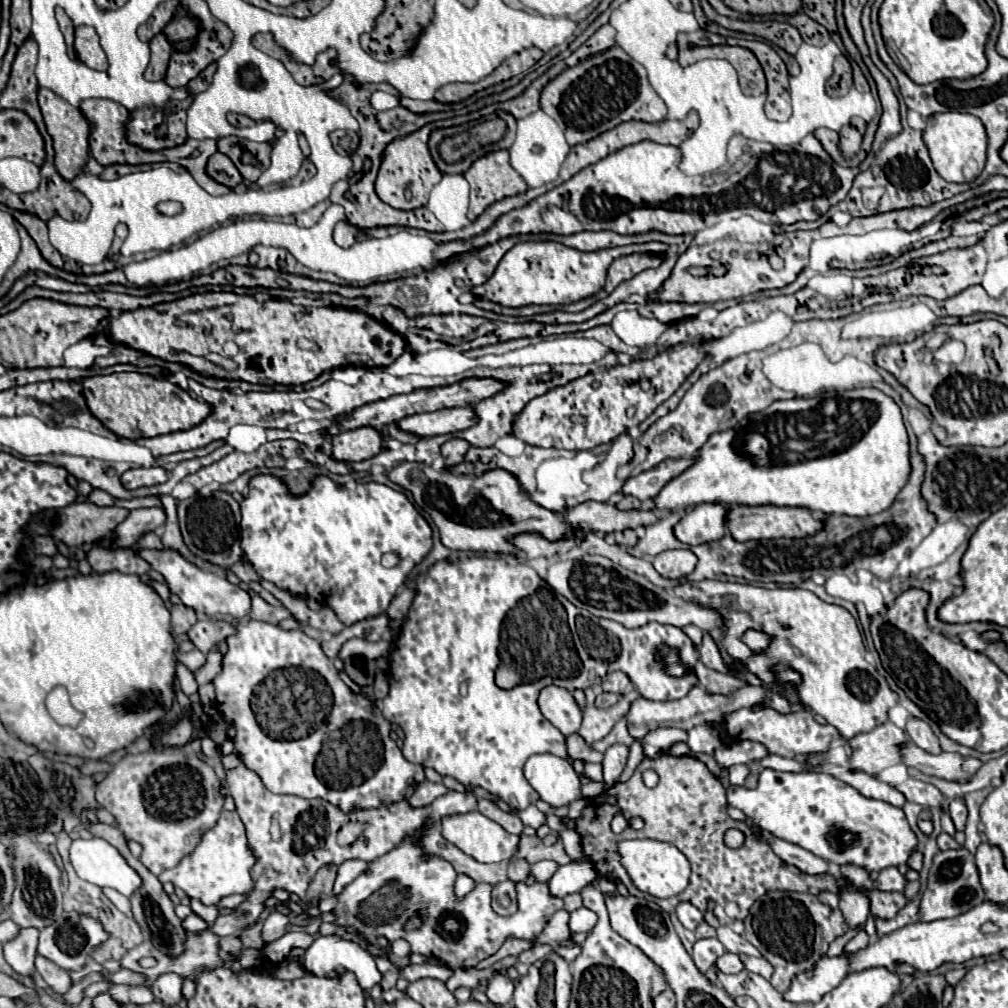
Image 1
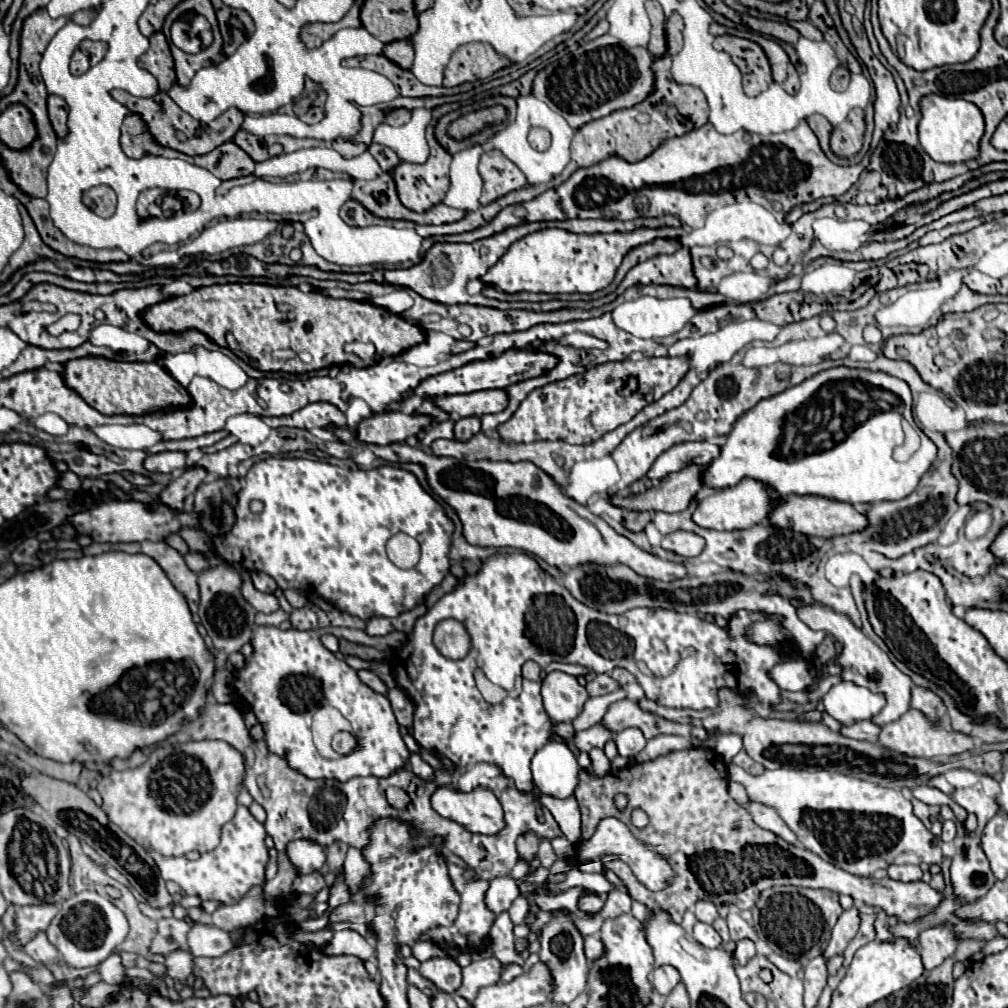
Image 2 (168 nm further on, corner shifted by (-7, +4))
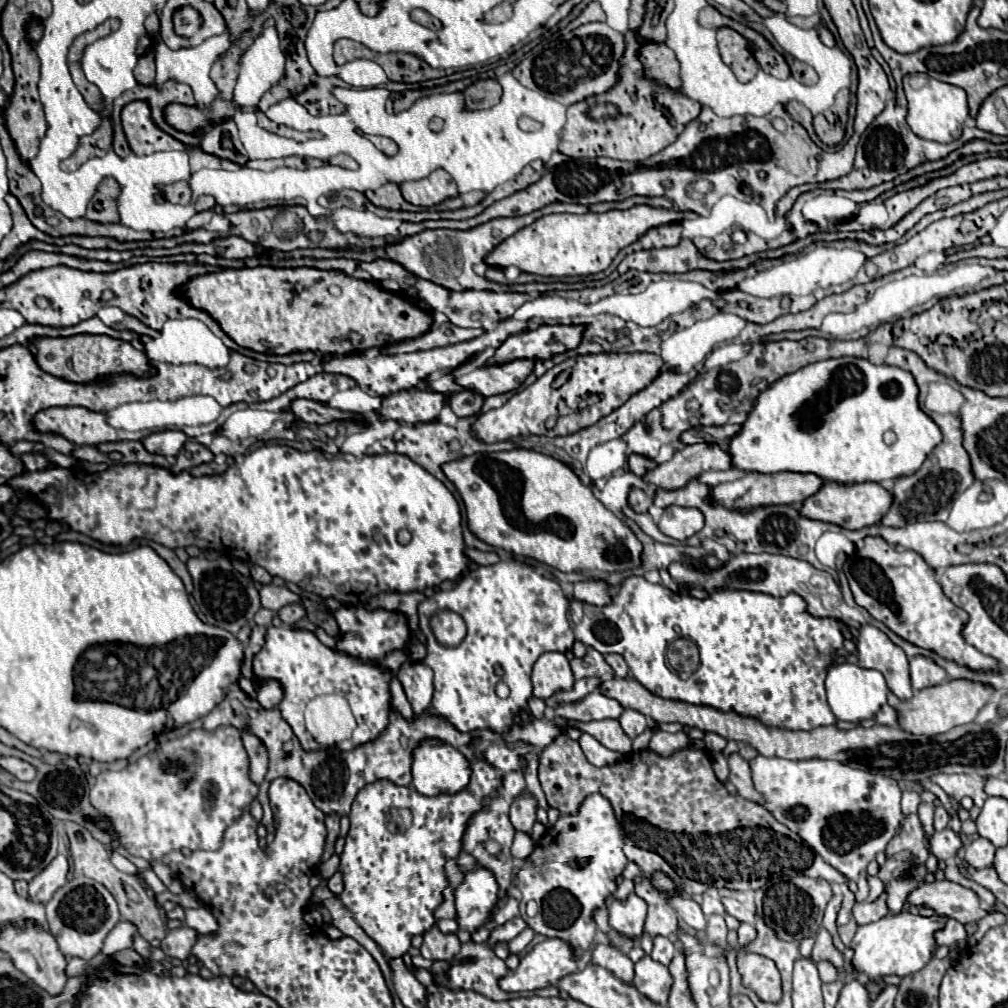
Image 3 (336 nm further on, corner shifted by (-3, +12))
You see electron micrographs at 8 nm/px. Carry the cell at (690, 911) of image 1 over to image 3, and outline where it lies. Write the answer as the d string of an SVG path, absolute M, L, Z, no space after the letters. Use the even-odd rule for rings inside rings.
M704 894L704 900L702 900L702 912L706 916L712 916L712 914L724 914L724 906L720 902L720 898L712 896L712 894Z

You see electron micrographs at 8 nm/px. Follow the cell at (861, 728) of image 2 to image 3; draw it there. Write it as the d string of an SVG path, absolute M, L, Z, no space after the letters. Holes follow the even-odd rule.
M888 704L878 710L874 720L876 720L876 724L882 724L882 726L896 726L898 724L898 716L896 716L894 708L890 708Z

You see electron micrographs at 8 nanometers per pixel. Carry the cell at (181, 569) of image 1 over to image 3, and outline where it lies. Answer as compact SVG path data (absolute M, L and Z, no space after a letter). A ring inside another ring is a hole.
M264 584L260 588L260 602L264 608L278 612L282 606L298 602L298 596L292 594L286 586L274 586L274 584Z

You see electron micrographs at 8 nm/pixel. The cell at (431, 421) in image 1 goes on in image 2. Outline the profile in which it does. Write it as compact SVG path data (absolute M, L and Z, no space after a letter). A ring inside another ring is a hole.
M494 388L470 394L452 394L436 398L436 404L448 414L456 412L458 416L484 416L502 412L508 406L508 392L502 388Z

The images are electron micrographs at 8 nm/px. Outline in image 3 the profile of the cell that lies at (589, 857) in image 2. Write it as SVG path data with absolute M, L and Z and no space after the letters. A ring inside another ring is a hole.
M590 794L582 802L580 812L576 816L562 816L522 862L516 878L516 888L522 896L520 916L536 934L568 942L574 958L580 960L596 934L592 912L604 908L604 900L616 890L614 876L620 876L628 864L622 846L622 832L612 804L600 794ZM530 900L540 908L536 918L528 918L524 912Z

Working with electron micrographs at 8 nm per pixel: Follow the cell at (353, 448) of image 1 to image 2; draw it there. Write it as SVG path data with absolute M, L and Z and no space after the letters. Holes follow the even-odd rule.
M382 412L372 414L370 418L362 420L358 424L358 438L362 442L372 444L392 444L392 442L404 442L412 434L424 432L424 428L432 422L426 414L404 414L404 412Z

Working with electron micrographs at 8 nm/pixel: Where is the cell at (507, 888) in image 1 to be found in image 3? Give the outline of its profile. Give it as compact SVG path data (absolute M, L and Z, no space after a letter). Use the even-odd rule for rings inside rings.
M516 832L514 844L512 844L512 858L524 860L524 856L528 856L528 852L532 852L532 848L534 848L534 842L532 842L530 834Z

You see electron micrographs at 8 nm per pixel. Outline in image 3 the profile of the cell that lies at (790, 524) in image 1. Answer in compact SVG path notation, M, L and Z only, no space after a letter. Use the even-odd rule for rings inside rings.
M826 482L826 484L822 484L822 488L816 494L808 496L802 502L798 512L800 512L800 516L808 516L810 520L830 522L830 524L836 524L836 526L848 528L848 530L860 530L864 526L872 526L872 524L880 522L880 518L888 512L890 504L892 504L892 494L886 492L880 484L840 486L840 484Z

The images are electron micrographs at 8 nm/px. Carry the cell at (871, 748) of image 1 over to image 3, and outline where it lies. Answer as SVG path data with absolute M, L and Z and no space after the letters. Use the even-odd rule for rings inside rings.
M948 680L944 684L938 684L938 686L932 686L932 688L926 688L926 690L918 690L912 696L912 700L904 700L904 702L890 694L888 704L892 708L896 708L898 724L904 732L912 732L916 736L920 736L920 734L934 736L934 734L944 734L944 732L952 730L954 726L974 722L974 718L978 716L980 708L988 702L992 692L994 692L992 688L986 688L986 686L976 684L976 682Z

